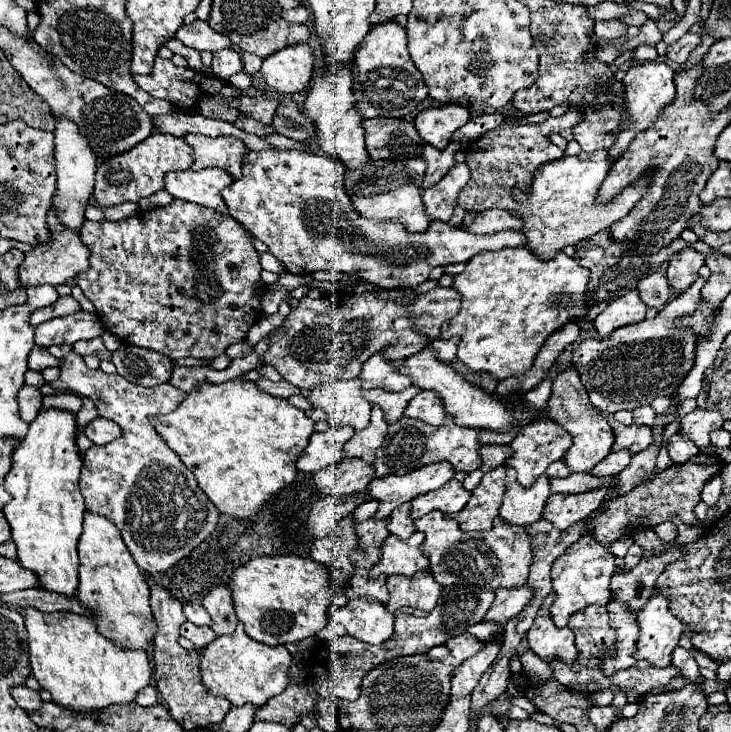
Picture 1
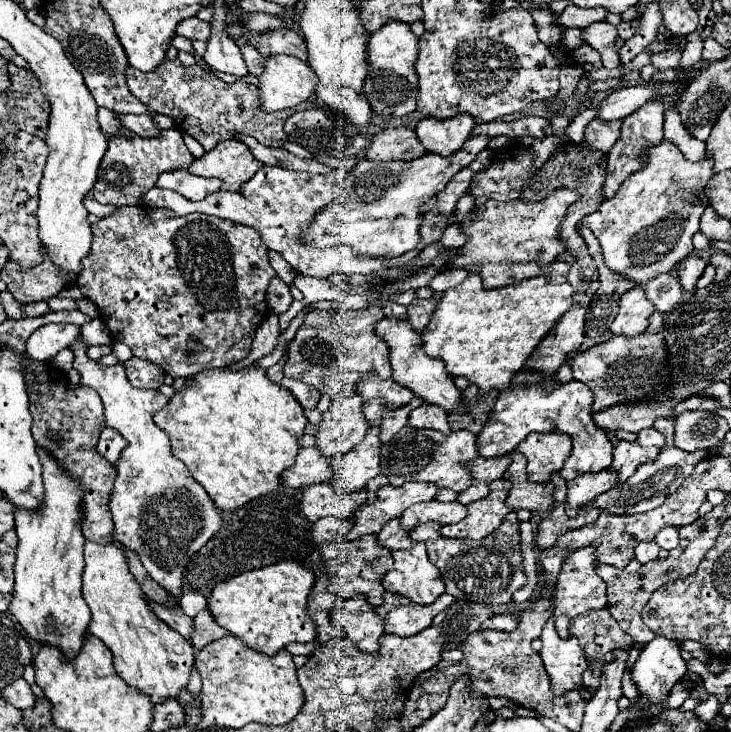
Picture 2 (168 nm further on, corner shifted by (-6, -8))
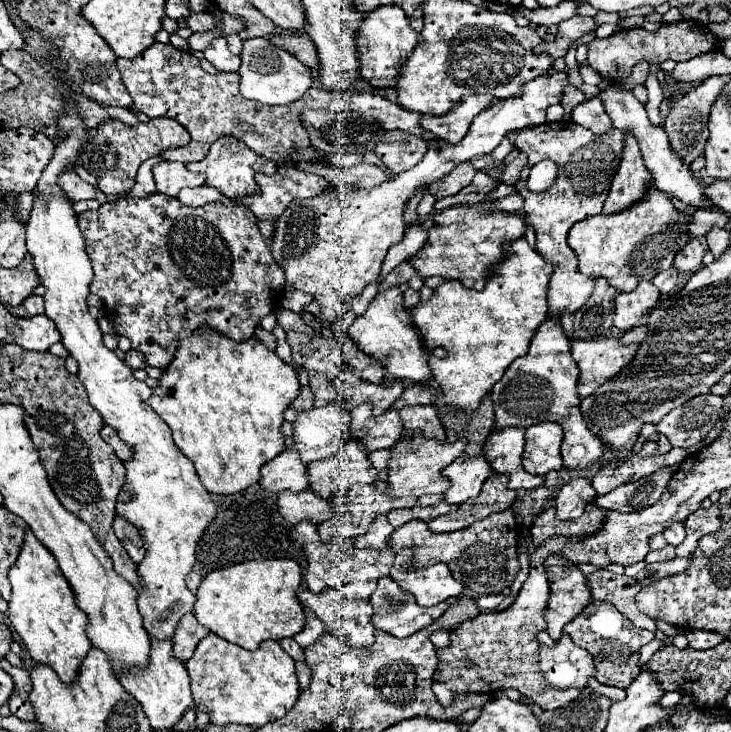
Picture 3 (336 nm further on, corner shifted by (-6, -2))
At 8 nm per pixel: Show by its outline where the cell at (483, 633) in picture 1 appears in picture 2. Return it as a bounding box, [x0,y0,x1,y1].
[483,614,517,632]

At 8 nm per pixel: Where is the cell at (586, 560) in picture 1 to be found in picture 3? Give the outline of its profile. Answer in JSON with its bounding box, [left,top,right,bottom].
[545,556,591,642]

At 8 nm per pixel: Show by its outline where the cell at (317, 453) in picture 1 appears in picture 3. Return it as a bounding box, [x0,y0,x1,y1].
[259,448,309,494]

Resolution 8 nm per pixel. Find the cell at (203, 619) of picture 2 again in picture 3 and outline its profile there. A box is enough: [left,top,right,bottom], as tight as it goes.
[173,614,209,662]

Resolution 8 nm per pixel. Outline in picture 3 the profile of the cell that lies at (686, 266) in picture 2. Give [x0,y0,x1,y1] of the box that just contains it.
[673,238,705,272]

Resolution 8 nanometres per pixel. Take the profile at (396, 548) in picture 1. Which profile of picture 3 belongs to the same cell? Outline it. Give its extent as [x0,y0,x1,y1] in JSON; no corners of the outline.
[391,550,465,608]

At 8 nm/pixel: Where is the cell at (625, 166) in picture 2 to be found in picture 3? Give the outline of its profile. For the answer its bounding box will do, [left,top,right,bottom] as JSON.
[603,136,653,214]

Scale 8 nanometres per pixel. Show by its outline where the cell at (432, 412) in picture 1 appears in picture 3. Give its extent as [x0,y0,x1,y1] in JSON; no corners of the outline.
[399,406,443,438]

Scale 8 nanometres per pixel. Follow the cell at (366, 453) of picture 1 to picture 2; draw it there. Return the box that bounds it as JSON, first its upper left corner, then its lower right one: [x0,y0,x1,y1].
[333,428,379,492]

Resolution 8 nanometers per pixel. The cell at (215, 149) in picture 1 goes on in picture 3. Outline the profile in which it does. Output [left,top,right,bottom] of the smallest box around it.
[187,136,277,198]

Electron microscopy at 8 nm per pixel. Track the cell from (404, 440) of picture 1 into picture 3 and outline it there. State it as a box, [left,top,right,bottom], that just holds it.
[387,430,465,496]

